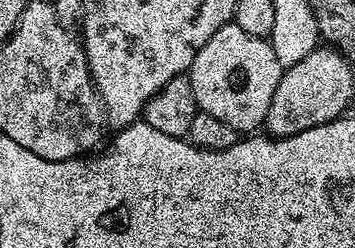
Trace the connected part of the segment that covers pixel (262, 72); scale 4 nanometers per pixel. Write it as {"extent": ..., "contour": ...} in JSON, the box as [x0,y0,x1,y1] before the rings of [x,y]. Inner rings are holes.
{"extent":[187,22,282,133],"contour":[[[231,22],[219,28],[215,37],[197,51],[187,78],[200,110],[219,117],[219,121],[227,121],[238,133],[253,133],[265,122],[267,105],[271,105],[271,97],[275,97],[282,70],[268,39],[251,37],[251,33]]]}

